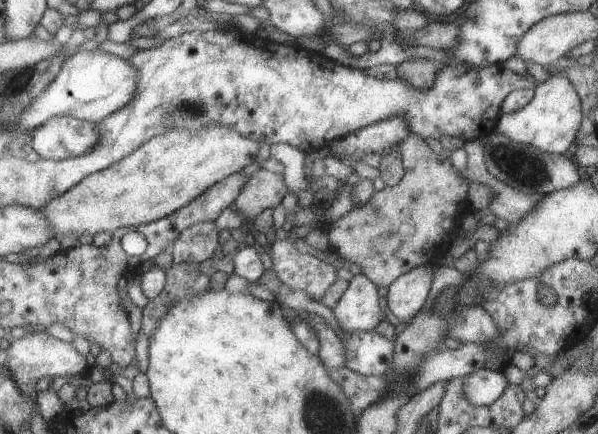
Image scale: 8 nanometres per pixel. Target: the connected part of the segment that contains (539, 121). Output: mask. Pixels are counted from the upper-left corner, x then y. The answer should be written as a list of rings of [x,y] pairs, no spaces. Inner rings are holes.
[[[564,74],[550,75],[534,88],[535,96],[527,106],[513,114],[500,113],[496,130],[505,134],[511,142],[535,146],[549,154],[564,154],[576,142],[582,121],[582,102],[575,86]]]

